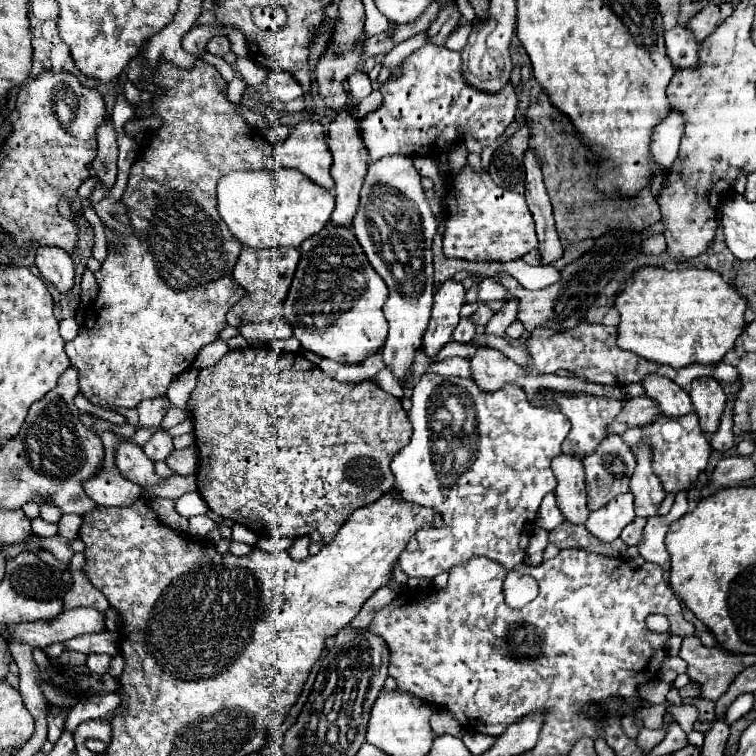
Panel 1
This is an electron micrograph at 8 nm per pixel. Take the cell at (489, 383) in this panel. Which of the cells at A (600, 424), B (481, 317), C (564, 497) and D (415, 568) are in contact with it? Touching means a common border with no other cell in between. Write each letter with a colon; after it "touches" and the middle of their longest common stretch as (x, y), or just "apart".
A: touches (544, 401)
B: apart
C: apart
D: touches (520, 388)

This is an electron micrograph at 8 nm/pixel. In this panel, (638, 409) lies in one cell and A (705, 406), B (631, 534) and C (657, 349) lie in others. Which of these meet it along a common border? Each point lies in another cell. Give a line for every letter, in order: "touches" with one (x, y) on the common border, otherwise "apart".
A: apart
B: apart
C: apart

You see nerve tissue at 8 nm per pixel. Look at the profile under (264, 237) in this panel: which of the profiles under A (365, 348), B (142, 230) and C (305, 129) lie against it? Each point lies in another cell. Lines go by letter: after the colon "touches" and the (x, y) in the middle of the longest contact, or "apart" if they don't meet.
A: touches (313, 234)
B: touches (216, 199)
C: touches (307, 177)

